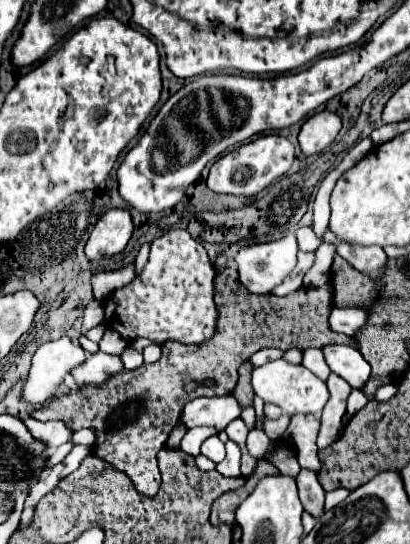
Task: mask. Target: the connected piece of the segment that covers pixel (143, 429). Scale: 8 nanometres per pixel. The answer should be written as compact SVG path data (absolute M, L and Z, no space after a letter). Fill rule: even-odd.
M227 266L215 276L215 306L219 308L217 330L205 344L179 344L167 340L161 346L163 354L155 364L143 364L137 370L123 370L115 374L107 384L79 386L77 392L59 394L47 406L31 412L31 418L63 420L67 428L95 430L95 444L91 452L111 464L115 470L125 472L135 484L137 492L143 496L155 496L161 484L161 474L157 468L157 452L165 446L169 432L177 426L183 406L199 396L225 396L237 384L237 370L247 362L257 350L265 346L277 346L281 350L305 350L323 348L327 344L347 344L355 348L355 340L345 334L335 334L327 326L331 302L331 286L321 288L301 288L289 296L257 296L247 292L239 284L237 270ZM205 380L215 382L213 388L205 386ZM187 382L197 382L195 392L185 392Z

